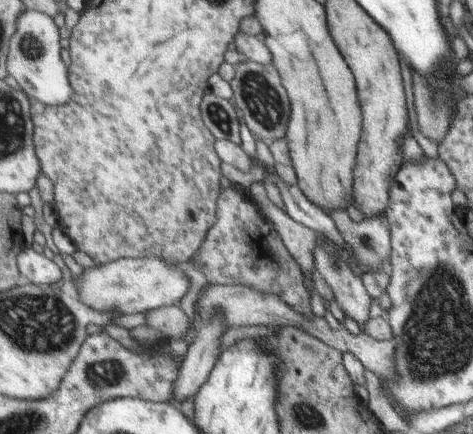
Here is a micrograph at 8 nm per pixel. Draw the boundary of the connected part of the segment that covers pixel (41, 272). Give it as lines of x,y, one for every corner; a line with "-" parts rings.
39,247
25,248
20,256
20,267
24,281
36,285
50,285
63,278
61,268
44,256

